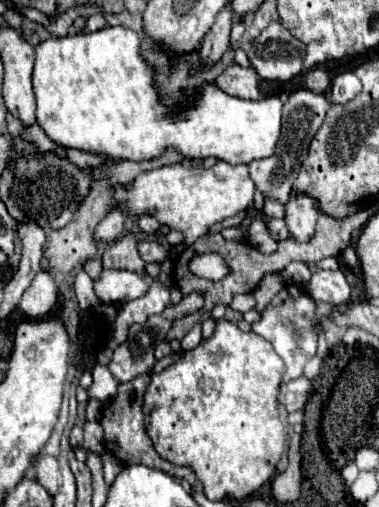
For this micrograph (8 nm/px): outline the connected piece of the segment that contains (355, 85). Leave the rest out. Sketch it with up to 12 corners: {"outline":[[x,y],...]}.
{"outline":[[354,72],[338,74],[330,86],[334,104],[346,104],[360,94]]}

